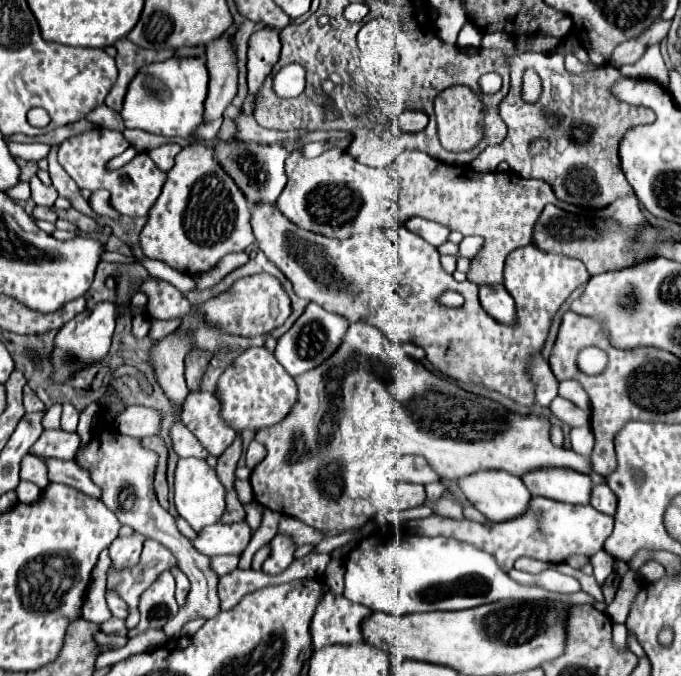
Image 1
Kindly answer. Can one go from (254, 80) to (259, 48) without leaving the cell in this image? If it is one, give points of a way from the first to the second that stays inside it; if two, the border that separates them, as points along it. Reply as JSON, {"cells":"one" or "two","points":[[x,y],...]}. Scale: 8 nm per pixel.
{"cells":"one","points":[[254,63]]}

